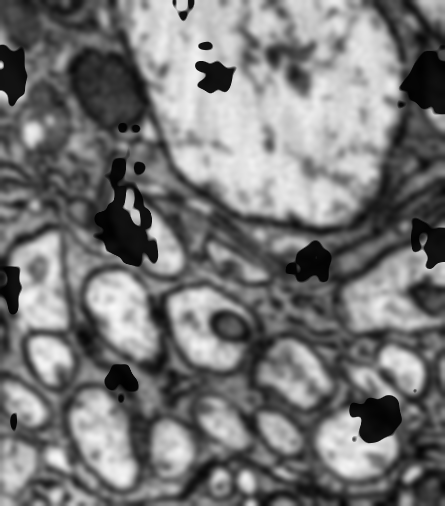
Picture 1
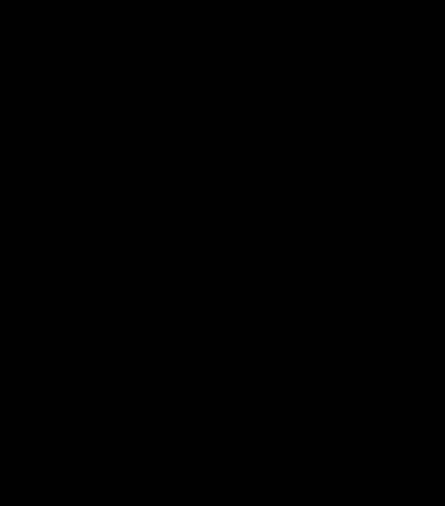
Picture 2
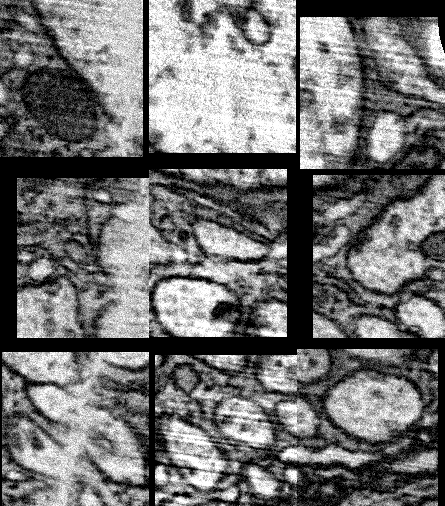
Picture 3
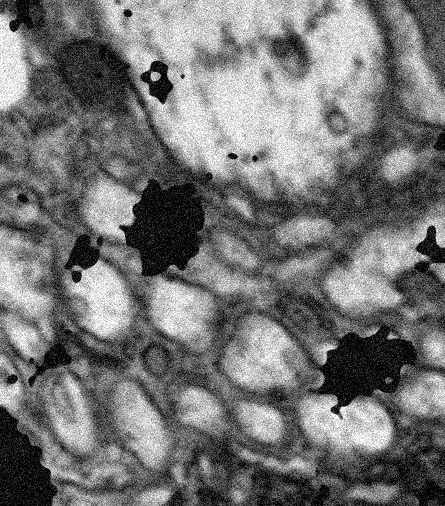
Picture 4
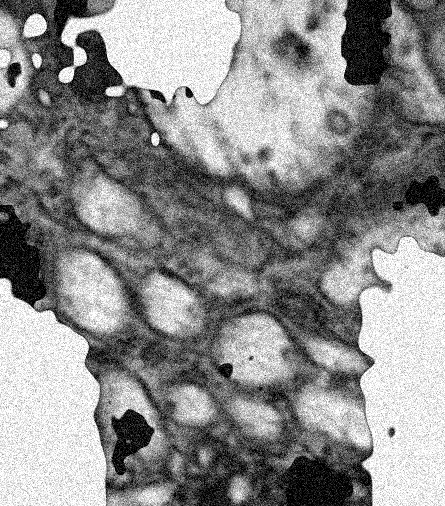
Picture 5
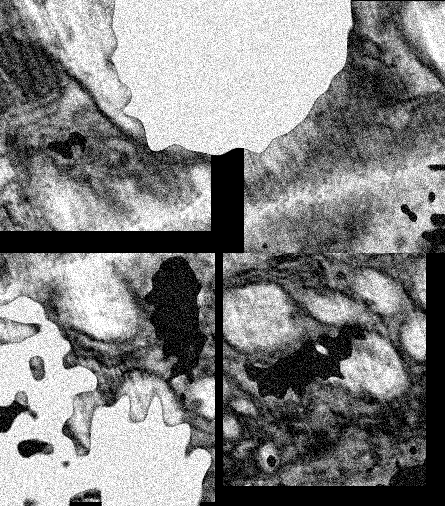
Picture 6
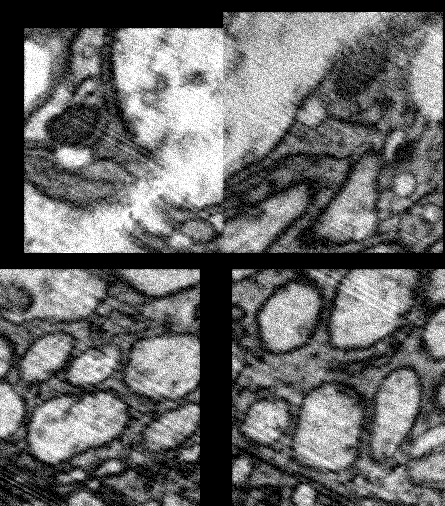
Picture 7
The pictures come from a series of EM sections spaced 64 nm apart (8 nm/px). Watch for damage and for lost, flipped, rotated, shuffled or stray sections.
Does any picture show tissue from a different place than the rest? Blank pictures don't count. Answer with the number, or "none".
none

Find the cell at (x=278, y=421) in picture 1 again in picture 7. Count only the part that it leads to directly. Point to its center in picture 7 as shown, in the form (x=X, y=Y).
(x=174, y=427)

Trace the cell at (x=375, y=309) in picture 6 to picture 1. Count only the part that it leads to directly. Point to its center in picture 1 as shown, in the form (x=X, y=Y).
(x=408, y=372)

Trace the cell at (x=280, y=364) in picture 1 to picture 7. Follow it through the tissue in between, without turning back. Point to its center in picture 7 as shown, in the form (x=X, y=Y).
(x=167, y=367)

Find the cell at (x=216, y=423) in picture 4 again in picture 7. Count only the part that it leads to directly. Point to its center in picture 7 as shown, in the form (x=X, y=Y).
(x=266, y=422)

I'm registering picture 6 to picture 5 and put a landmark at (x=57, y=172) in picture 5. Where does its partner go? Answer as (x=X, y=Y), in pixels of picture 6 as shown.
(x=22, y=180)

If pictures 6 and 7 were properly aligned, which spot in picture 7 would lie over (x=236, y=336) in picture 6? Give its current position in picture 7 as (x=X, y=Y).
(x=185, y=385)

